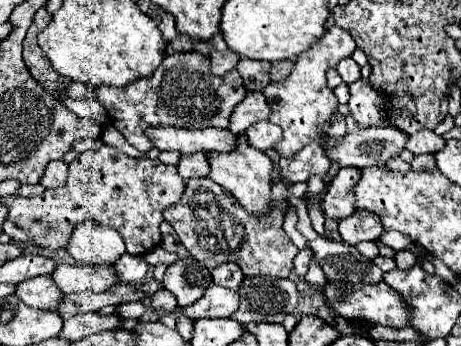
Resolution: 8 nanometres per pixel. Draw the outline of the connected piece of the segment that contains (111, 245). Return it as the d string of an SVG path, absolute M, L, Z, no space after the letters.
M84 220L74 228L66 252L80 264L114 264L126 248L116 230Z

